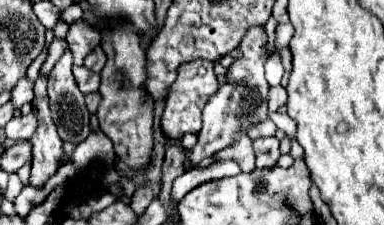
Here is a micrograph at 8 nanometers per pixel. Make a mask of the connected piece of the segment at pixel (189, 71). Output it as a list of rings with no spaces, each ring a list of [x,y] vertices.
[[[193,60],[193,62],[185,62],[179,66],[179,76],[175,80],[175,84],[169,88],[169,94],[165,98],[165,110],[161,116],[161,130],[167,138],[175,138],[181,140],[181,136],[185,132],[193,132],[197,134],[201,128],[201,110],[205,106],[205,102],[209,100],[209,96],[213,96],[219,88],[217,76],[213,72],[213,62],[207,60]]]

